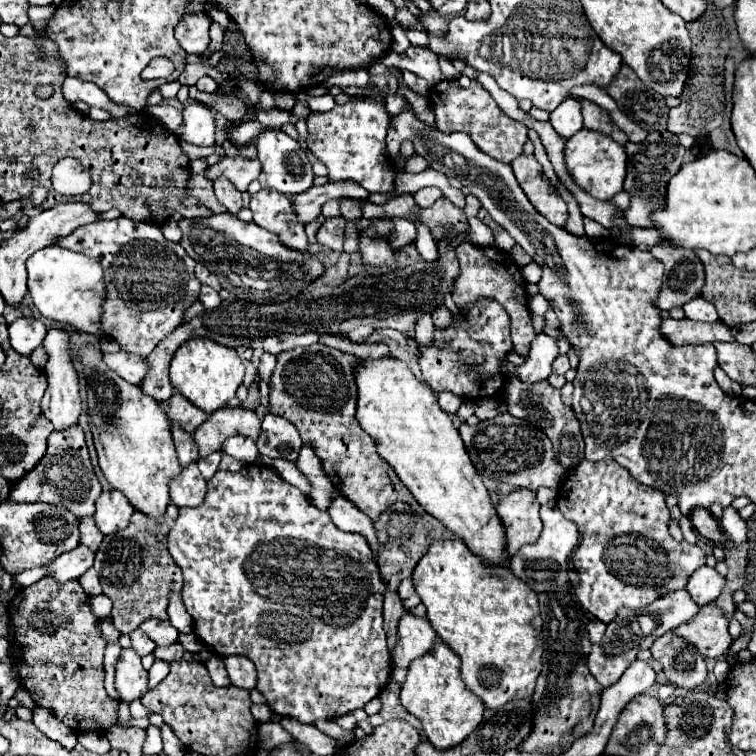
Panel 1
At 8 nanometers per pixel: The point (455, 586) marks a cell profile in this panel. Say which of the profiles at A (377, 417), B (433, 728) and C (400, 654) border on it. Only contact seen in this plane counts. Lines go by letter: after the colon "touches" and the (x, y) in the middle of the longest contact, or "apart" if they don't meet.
A: touches (476, 553)
B: touches (460, 671)
C: touches (431, 625)

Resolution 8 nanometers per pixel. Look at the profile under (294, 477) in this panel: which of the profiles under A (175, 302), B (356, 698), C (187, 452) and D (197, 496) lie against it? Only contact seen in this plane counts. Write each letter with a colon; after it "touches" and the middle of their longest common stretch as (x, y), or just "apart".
A: apart
B: touches (283, 478)
C: apart
D: apart

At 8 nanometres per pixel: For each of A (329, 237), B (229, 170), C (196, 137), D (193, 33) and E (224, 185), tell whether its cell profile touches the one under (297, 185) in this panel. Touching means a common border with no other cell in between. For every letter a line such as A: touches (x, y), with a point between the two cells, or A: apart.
A: apart
B: touches (261, 166)
C: apart
D: apart
E: apart

